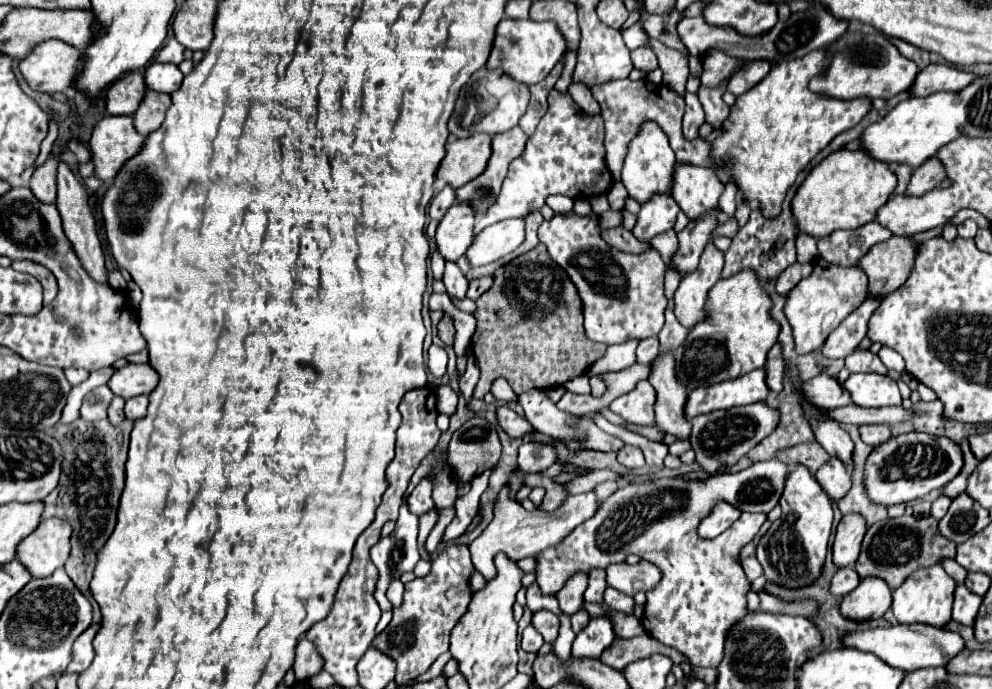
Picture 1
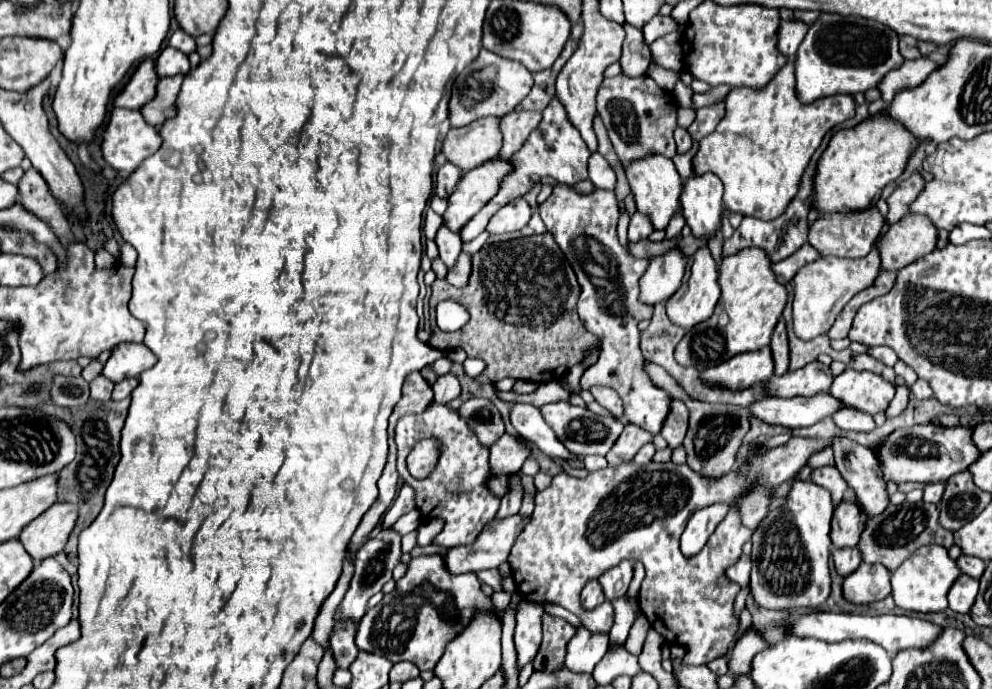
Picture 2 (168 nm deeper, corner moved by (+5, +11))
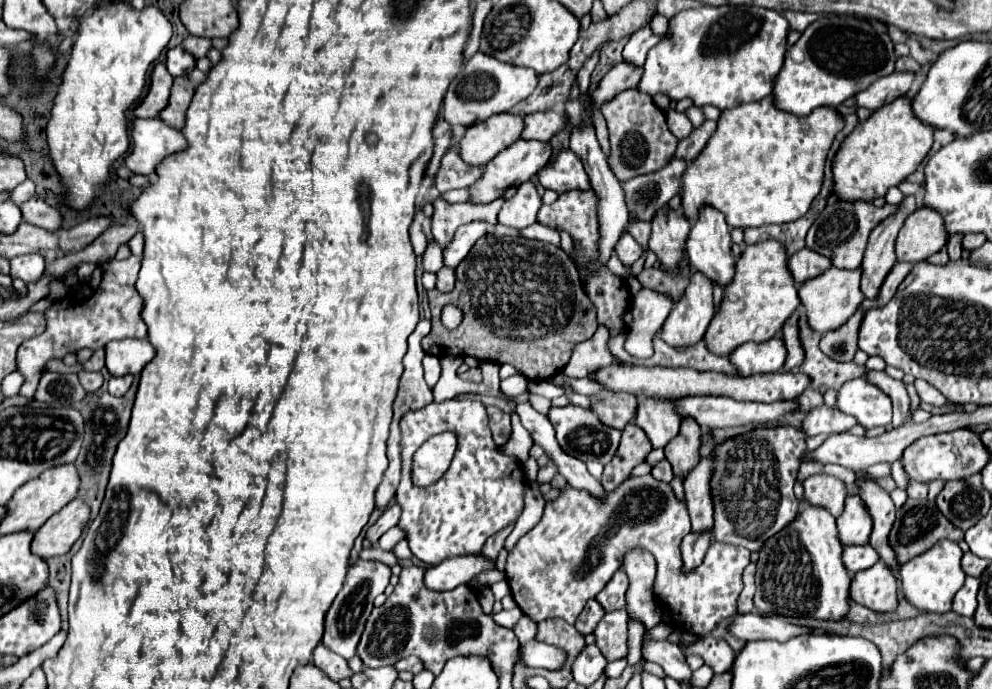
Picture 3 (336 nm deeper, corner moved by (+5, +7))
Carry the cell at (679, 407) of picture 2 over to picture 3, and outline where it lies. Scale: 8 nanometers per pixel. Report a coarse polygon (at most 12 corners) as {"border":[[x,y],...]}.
{"border":[[682,420],[664,448],[674,474],[686,476],[700,460],[702,428]]}

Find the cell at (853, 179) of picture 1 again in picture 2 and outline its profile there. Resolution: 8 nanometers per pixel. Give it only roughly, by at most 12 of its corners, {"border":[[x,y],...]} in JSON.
{"border":[[886,114],[838,130],[818,162],[820,214],[870,208],[918,138]]}

